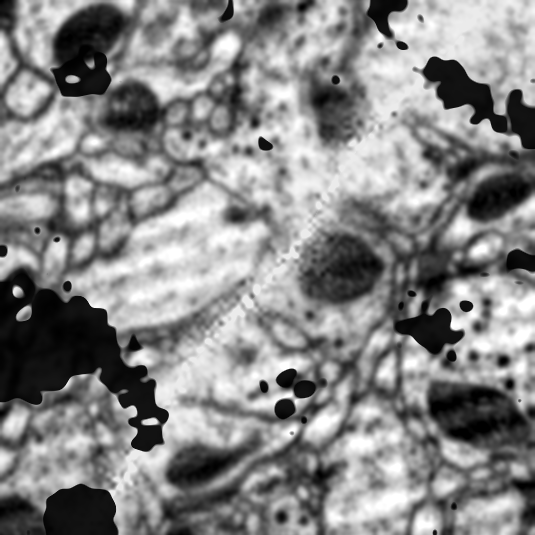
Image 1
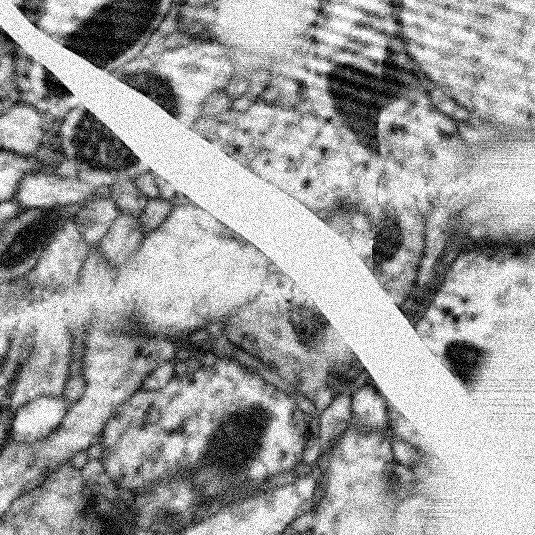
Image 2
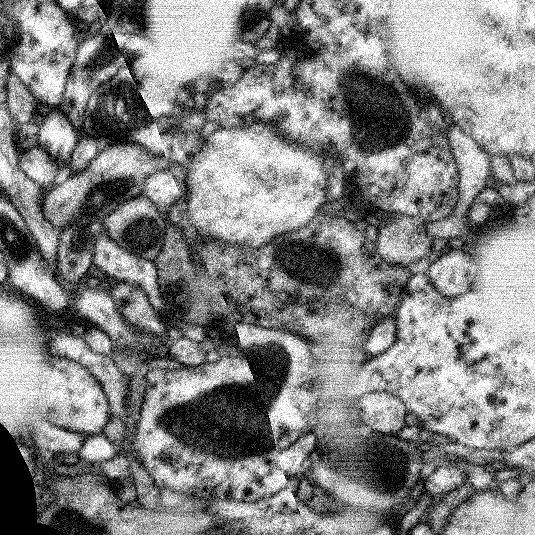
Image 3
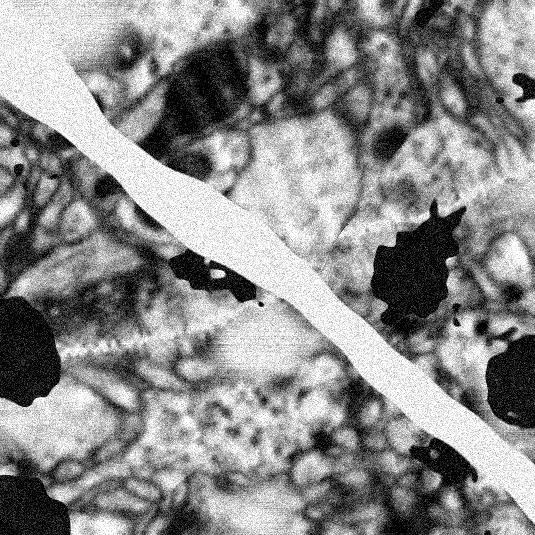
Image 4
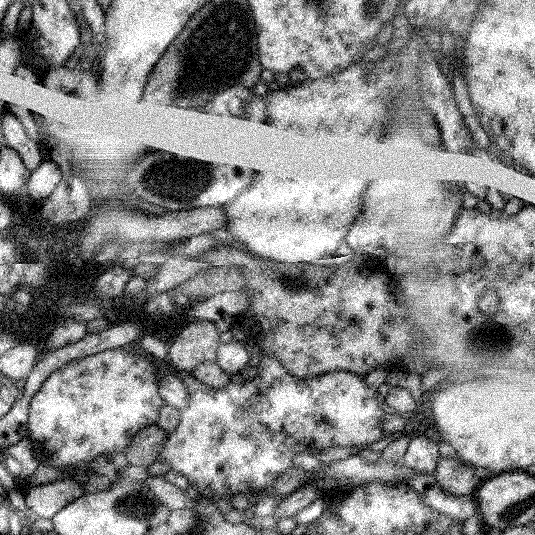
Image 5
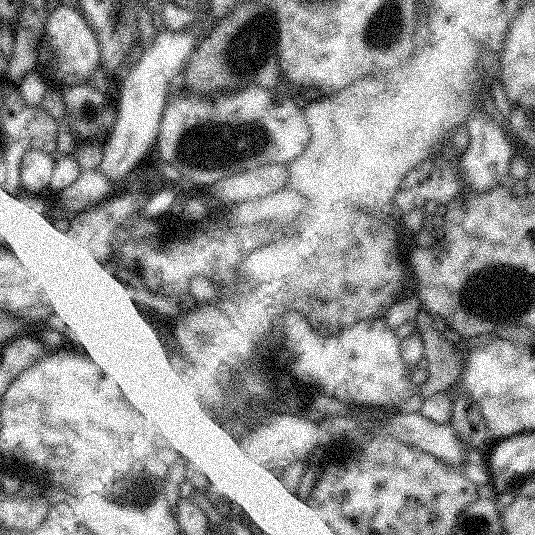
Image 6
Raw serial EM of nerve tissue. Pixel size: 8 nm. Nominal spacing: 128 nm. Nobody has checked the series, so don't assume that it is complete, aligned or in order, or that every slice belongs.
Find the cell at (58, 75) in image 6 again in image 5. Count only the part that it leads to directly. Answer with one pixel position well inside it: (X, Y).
(52, 38)

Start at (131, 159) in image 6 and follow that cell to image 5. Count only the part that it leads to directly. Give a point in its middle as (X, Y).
(142, 22)

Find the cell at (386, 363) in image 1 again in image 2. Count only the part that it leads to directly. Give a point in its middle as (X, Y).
(368, 411)

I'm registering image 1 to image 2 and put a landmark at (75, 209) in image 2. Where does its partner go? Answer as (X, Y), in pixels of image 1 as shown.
(92, 181)

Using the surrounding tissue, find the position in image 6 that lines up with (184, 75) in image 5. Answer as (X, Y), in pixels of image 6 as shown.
(205, 89)

